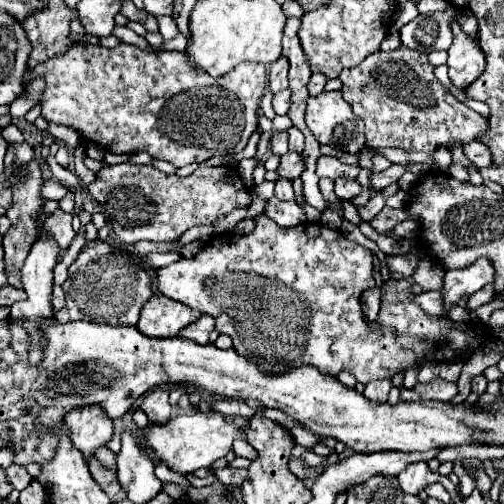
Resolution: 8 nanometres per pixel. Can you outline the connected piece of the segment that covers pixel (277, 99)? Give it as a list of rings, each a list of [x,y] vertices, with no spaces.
[[[283,89],[273,95],[273,109],[277,115],[287,115],[289,105],[291,105],[291,91],[289,89]]]

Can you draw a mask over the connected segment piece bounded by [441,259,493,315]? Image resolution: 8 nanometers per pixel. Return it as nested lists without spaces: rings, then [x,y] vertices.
[[[477,259],[473,267],[465,269],[455,269],[445,273],[445,283],[443,283],[443,303],[445,303],[445,315],[453,305],[457,305],[463,297],[469,297],[477,293],[481,287],[491,283],[493,279],[493,267],[489,267],[487,259]]]

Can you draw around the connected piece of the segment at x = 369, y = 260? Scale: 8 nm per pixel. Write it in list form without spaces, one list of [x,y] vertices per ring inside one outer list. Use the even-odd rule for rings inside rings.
[[[261,215],[253,233],[215,235],[215,241],[209,241],[193,259],[181,257],[179,261],[157,269],[155,283],[161,295],[215,317],[215,329],[220,334],[229,335],[239,353],[269,373],[285,373],[289,367],[313,365],[327,375],[349,371],[357,381],[367,385],[373,379],[393,377],[397,371],[405,371],[413,363],[463,361],[465,347],[473,335],[473,329],[465,323],[455,323],[449,317],[425,315],[423,309],[409,299],[411,283],[407,279],[389,281],[385,285],[377,317],[385,335],[371,331],[361,313],[359,297],[365,289],[373,287],[373,251],[349,241],[341,231],[329,229],[321,223],[279,227],[273,219]],[[450,350],[456,357],[449,357]]]

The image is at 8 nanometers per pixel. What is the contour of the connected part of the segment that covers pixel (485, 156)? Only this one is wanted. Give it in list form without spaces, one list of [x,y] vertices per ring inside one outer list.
[[[471,141],[471,143],[467,143],[463,151],[465,151],[465,155],[469,157],[469,161],[471,161],[477,169],[481,169],[481,167],[489,167],[489,163],[491,163],[489,149],[487,149],[485,145],[481,145],[479,141]]]

